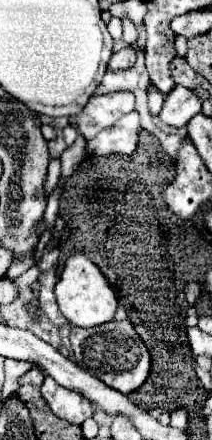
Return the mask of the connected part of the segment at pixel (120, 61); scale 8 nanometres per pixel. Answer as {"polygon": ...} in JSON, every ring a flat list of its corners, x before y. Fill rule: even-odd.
{"polygon":[[138,25,138,39,136,39,136,43,132,43,126,49,114,53,112,59,110,59,108,69,112,69,112,71,116,71,116,69,130,69,136,63,136,53,140,53,144,49,144,45,146,45,146,31,144,31,144,25]]}

